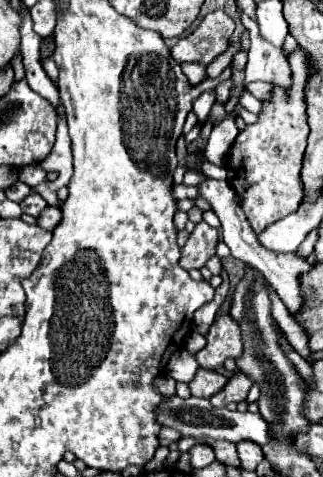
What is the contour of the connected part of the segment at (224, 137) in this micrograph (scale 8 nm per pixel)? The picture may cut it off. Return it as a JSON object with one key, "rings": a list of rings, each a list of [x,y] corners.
{"rings":[[[224,119],[218,125],[214,125],[212,133],[208,137],[206,149],[204,149],[206,159],[214,165],[224,165],[224,155],[226,155],[228,147],[232,145],[232,141],[236,139],[238,133],[239,130],[236,129],[234,119]]]}

